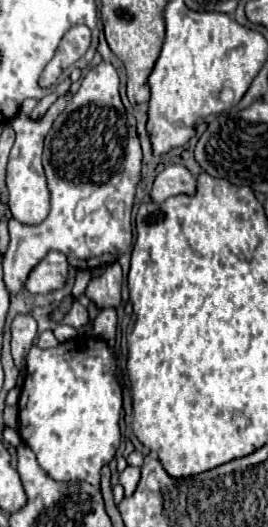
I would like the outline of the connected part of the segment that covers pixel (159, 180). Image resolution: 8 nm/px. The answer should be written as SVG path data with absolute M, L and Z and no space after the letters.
M173 164L173 166L167 166L155 178L151 198L155 202L163 202L177 194L195 194L195 186L197 186L197 180L185 166Z

